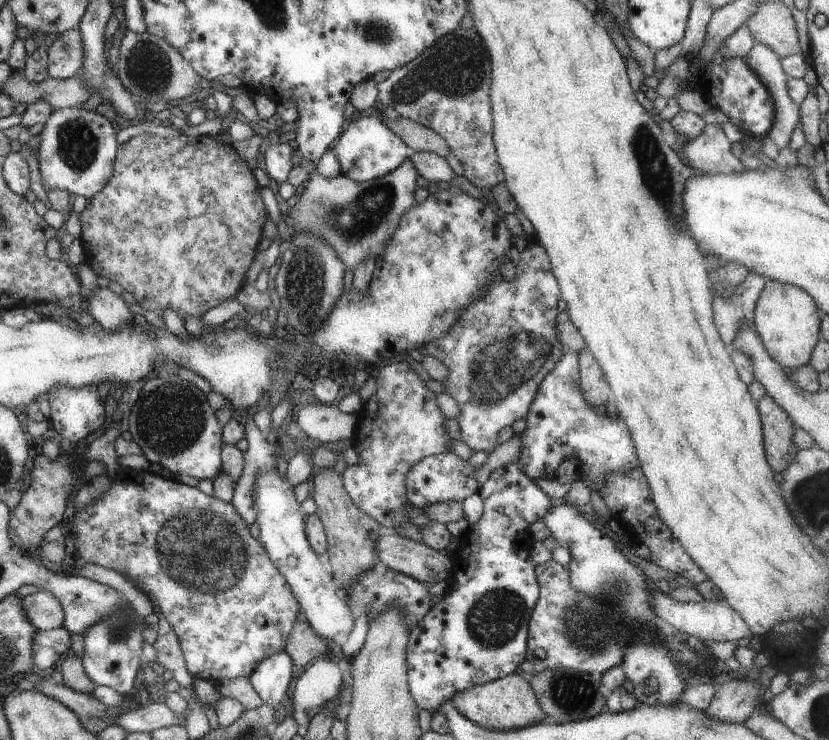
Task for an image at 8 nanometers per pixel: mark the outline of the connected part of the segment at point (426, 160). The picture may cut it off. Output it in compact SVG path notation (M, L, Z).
M415 151L408 160L413 162L417 173L427 179L429 183L445 182L445 184L451 185L451 180L455 175L445 157L428 151Z

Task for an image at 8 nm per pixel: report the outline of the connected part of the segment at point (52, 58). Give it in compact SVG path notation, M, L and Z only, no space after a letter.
M75 27L58 34L58 38L47 46L47 74L53 79L74 76L82 62L79 32Z

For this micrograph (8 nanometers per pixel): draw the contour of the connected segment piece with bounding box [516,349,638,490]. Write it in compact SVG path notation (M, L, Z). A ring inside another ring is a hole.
M565 349L557 360L555 367L541 380L526 413L526 427L521 436L521 451L516 466L533 482L540 479L554 478L554 472L559 464L566 458L578 457L578 472L587 472L587 476L596 490L602 487L603 481L610 477L611 473L633 470L638 466L637 456L625 424L621 419L597 416L595 410L589 409L582 398L578 388L578 354Z

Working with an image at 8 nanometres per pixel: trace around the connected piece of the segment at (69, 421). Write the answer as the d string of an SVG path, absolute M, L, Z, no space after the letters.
M55 387L43 394L51 409L49 425L57 431L58 439L77 443L103 426L104 402L99 398L97 387Z

